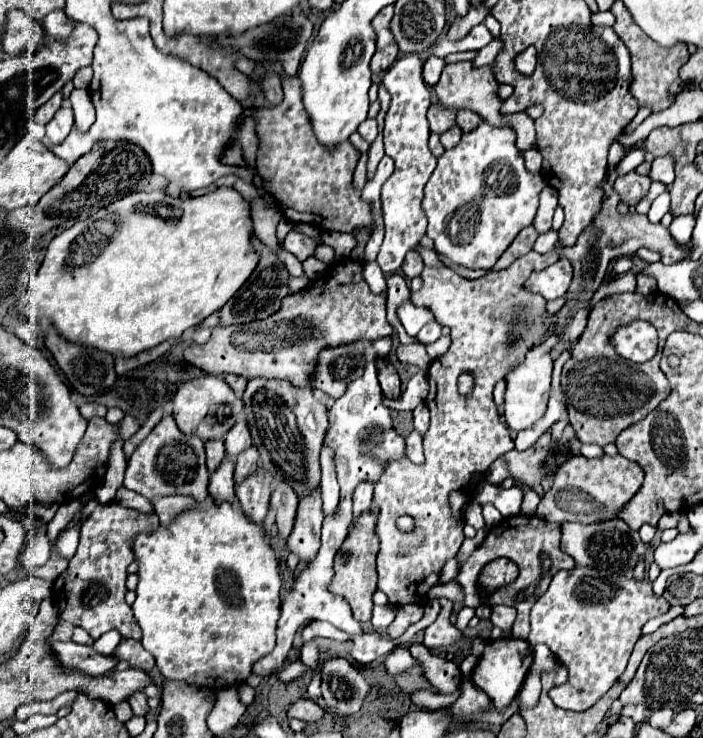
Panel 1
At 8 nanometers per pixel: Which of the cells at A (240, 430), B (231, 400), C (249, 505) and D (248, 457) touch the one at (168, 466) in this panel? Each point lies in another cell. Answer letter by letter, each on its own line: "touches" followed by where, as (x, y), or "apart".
A: apart
B: touches (183, 432)
C: apart
D: apart

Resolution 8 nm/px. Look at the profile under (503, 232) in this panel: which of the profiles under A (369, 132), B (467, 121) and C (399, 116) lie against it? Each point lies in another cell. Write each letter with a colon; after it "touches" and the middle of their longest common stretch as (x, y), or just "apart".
A: apart
B: touches (473, 129)
C: touches (422, 197)

